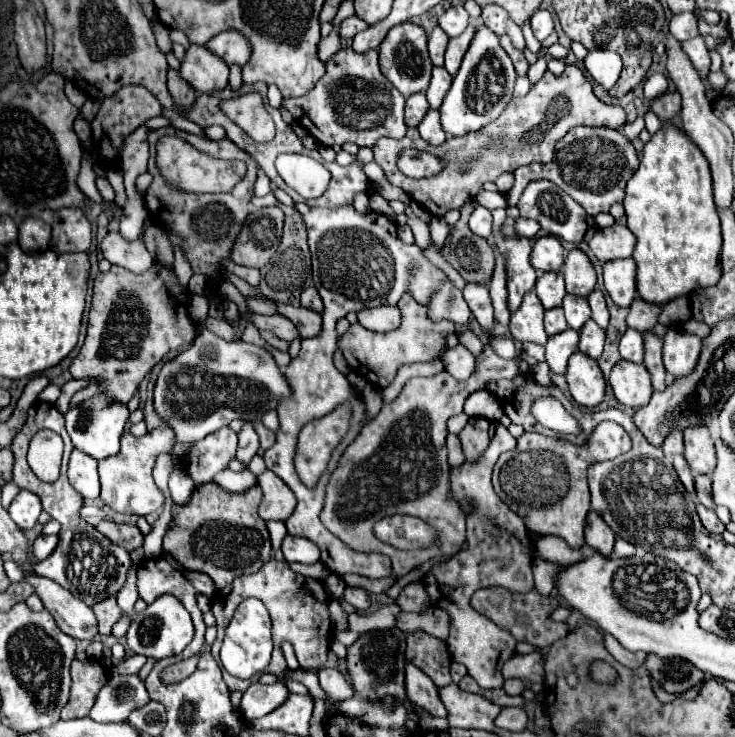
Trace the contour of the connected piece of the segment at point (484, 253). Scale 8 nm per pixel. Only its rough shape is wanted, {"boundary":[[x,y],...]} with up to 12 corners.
{"boundary":[[476,205],[462,217],[442,255],[466,283],[488,285],[496,253],[486,239],[468,229]]}

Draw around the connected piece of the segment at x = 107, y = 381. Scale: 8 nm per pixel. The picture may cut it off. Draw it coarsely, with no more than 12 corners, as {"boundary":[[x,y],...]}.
{"boundary":[[156,263],[94,279],[70,363],[128,403],[154,365],[192,345],[186,289]]}

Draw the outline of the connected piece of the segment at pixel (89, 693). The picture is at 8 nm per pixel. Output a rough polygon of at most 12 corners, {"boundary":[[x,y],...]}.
{"boundary":[[74,659],[72,691],[62,719],[90,713],[108,679],[98,661]]}

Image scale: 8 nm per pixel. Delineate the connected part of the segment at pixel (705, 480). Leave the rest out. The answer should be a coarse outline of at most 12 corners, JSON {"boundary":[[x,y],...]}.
{"boundary":[[694,475],[696,497],[708,509],[716,509],[710,495],[710,477]]}

